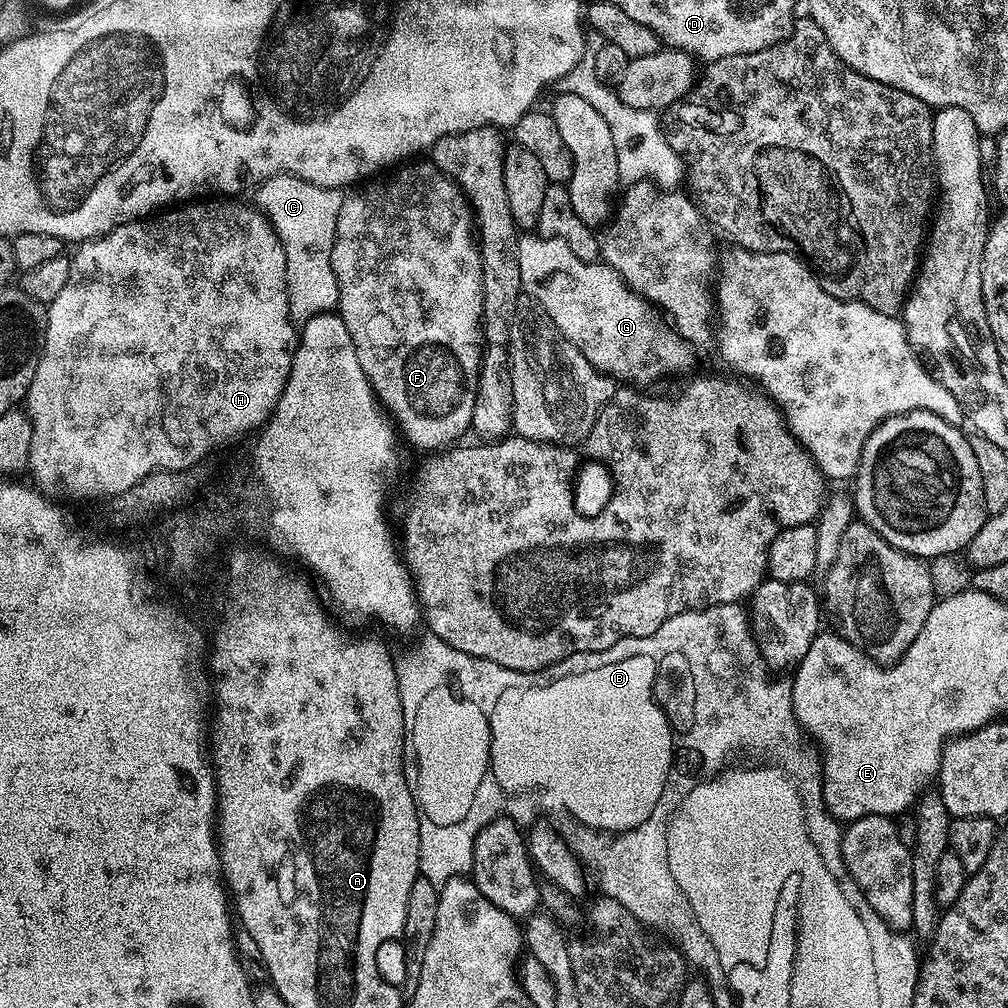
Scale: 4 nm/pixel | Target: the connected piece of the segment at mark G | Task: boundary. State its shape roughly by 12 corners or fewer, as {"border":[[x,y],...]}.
{"border":[[517,239],[525,297],[624,386],[688,372],[693,345],[603,262]]}

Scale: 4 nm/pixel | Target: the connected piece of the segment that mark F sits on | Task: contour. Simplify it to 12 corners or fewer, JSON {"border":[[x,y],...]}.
{"border":[[427,159],[345,195],[332,269],[410,443],[471,429],[484,266]]}

